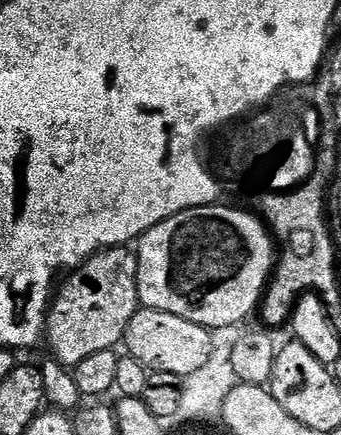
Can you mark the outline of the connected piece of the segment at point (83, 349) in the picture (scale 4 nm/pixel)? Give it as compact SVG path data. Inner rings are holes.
M124 247L106 249L85 261L51 302L46 322L46 345L52 348L55 364L75 367L97 351L116 349L140 305L136 290L136 254Z

